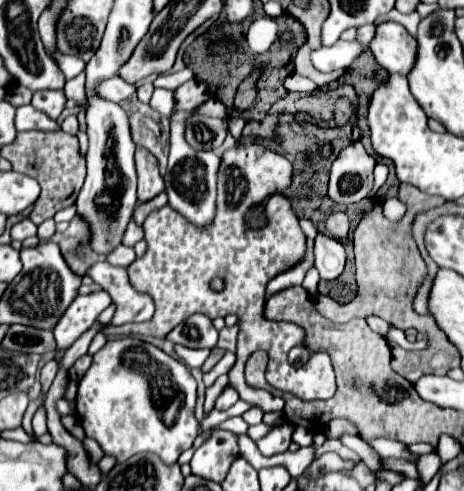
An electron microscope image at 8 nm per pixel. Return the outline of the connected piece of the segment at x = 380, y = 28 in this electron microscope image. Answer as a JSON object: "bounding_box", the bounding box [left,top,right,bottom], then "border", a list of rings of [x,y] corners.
{"bounding_box":[369,23,417,75],"border":[[[381,23],[377,25],[377,35],[369,45],[377,63],[389,73],[409,75],[417,63],[417,39],[407,33],[399,23]]]}

